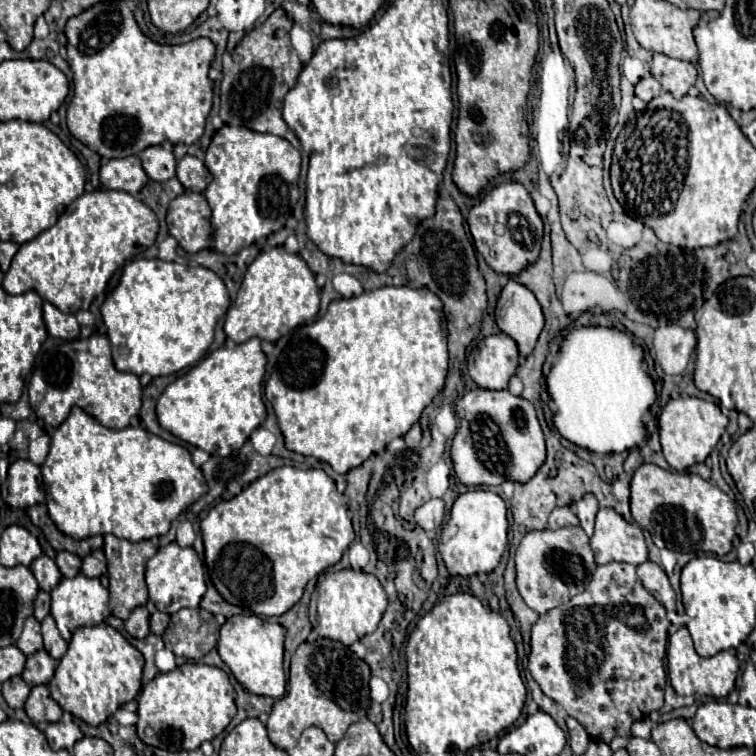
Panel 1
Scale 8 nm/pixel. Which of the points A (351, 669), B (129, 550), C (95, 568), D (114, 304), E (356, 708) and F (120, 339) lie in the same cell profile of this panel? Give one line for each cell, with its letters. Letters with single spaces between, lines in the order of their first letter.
A E
B
C
D F

